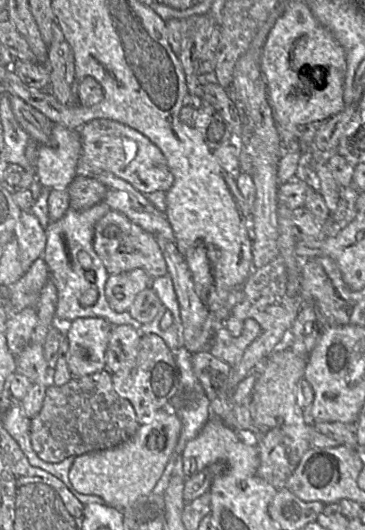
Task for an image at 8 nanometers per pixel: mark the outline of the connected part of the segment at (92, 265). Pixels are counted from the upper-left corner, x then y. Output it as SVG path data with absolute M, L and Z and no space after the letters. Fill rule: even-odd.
M109 189L101 203L85 211L77 211L70 207L63 217L50 222L45 229L47 242L42 257L49 269L49 279L53 281L57 290L55 323L69 323L76 318L99 317L108 321L112 327L130 325L139 331L142 326L128 311L122 313L114 311L105 295L105 285L110 274L94 251L93 237L95 224L110 210L124 214L130 221L152 235L161 235L168 241L174 241L174 233L168 219L137 210L132 202L132 194L123 190ZM88 289L96 289L99 296L95 304L83 306L80 297Z

